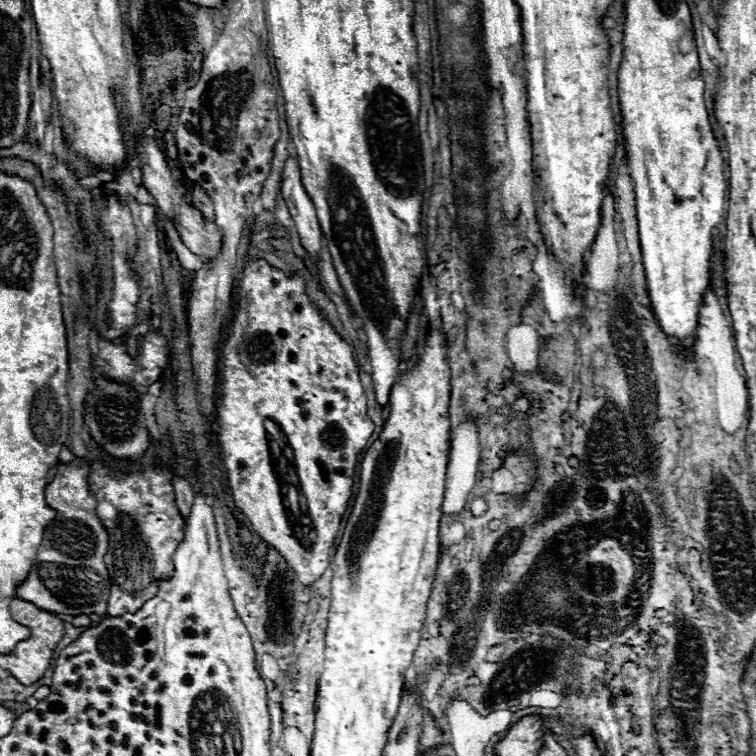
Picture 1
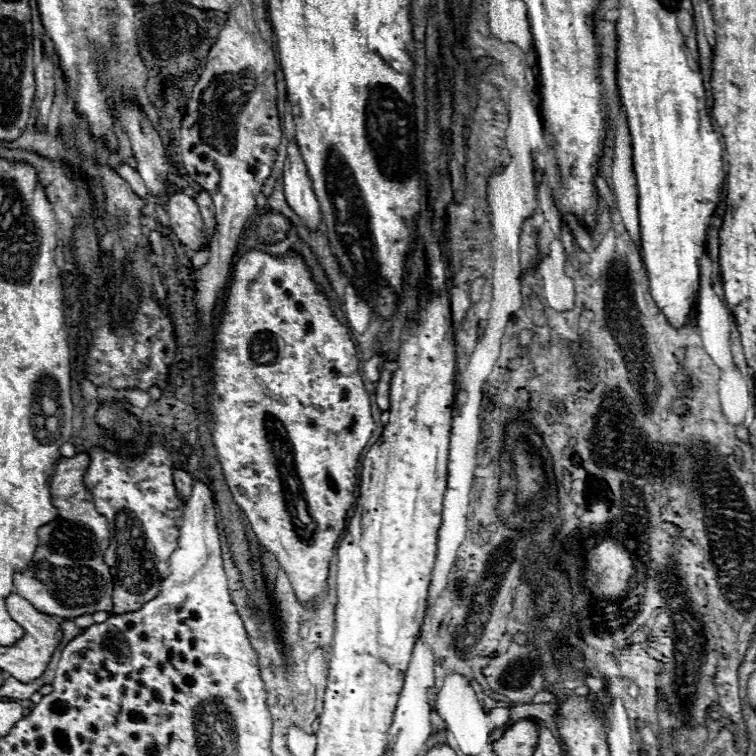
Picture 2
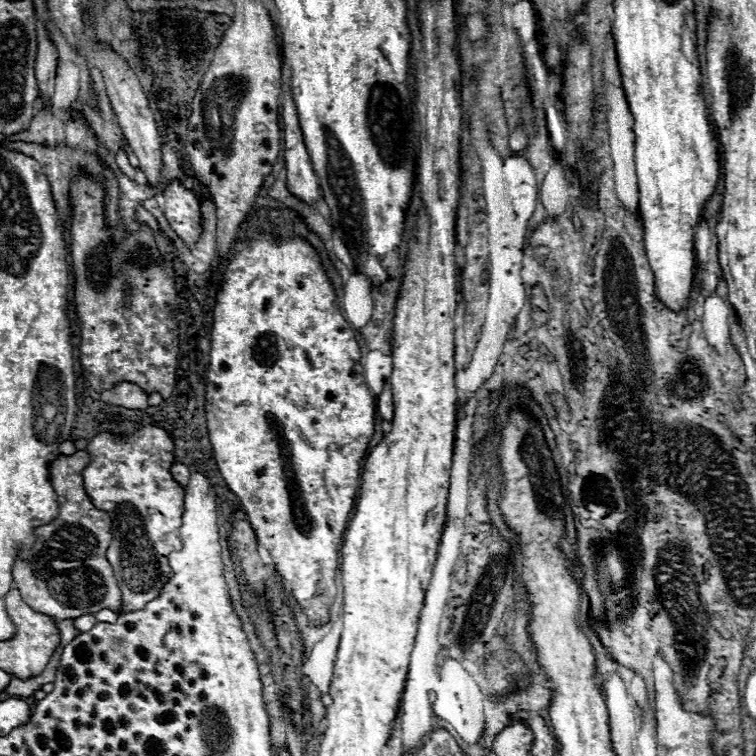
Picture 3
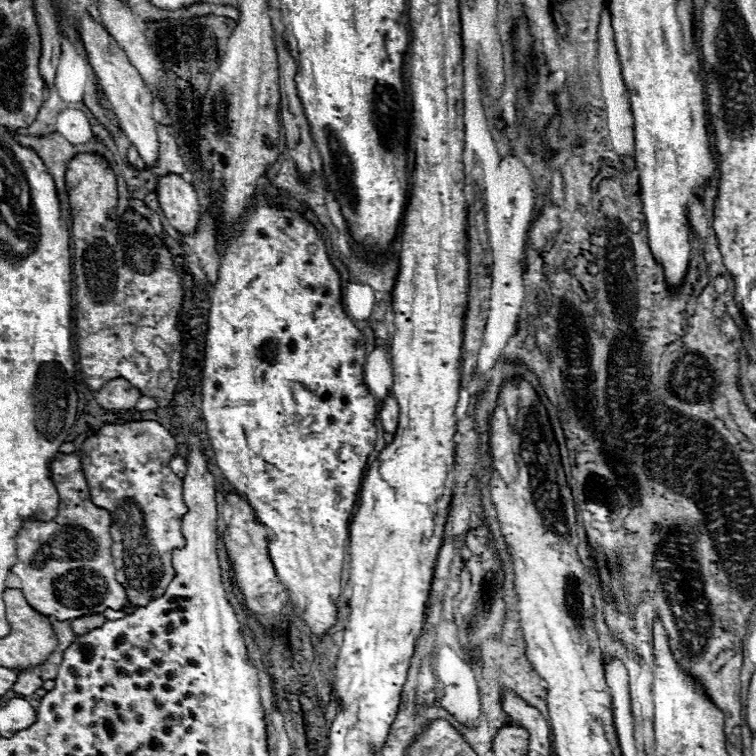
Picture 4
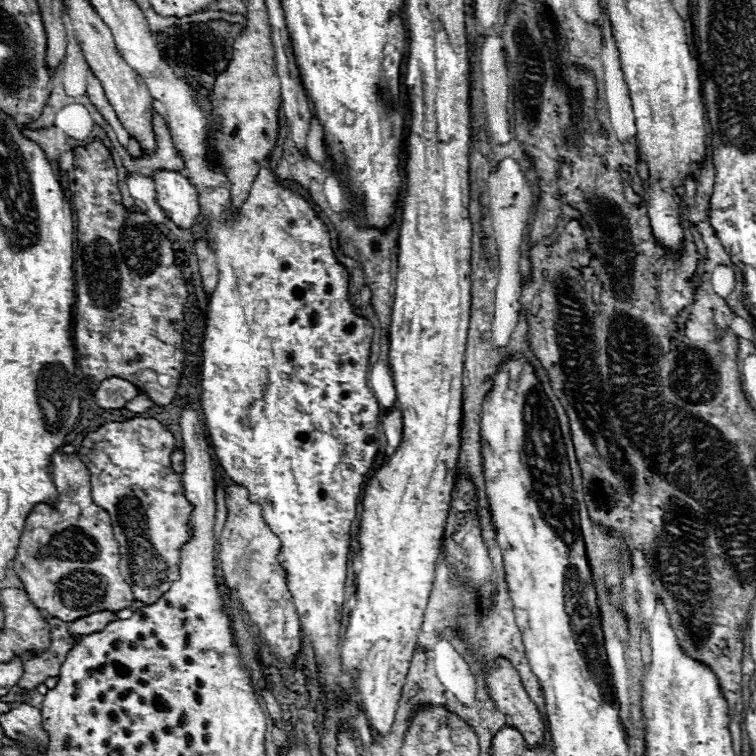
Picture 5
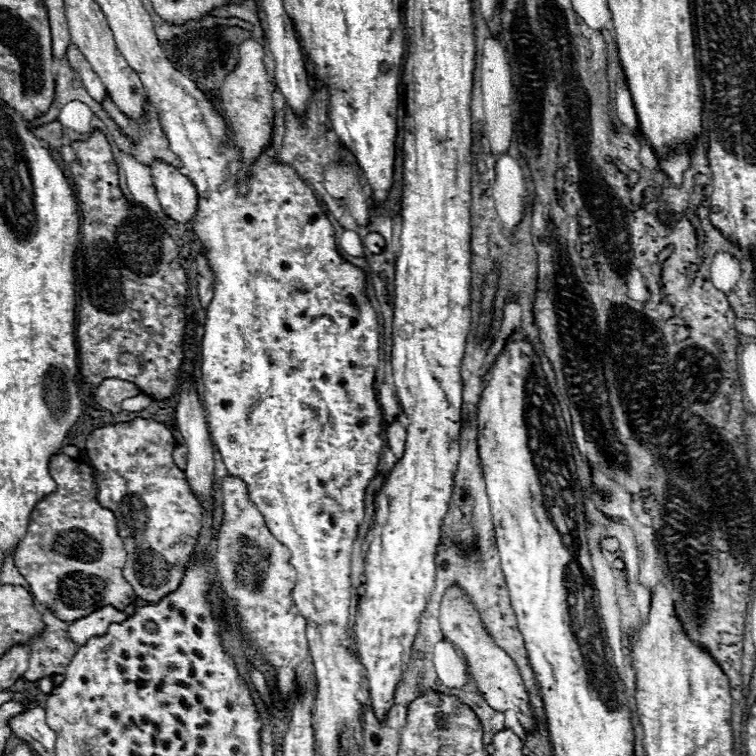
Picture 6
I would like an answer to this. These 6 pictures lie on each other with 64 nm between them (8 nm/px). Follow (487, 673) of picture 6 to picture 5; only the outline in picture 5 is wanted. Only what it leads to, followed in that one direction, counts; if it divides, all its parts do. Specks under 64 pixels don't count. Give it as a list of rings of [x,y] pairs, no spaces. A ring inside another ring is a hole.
[[[502,660],[494,668],[494,672],[486,674],[486,684],[498,710],[510,716],[514,728],[518,728],[524,734],[528,748],[544,744],[544,732],[546,732],[544,720],[538,708],[524,692],[518,672],[506,660]]]

